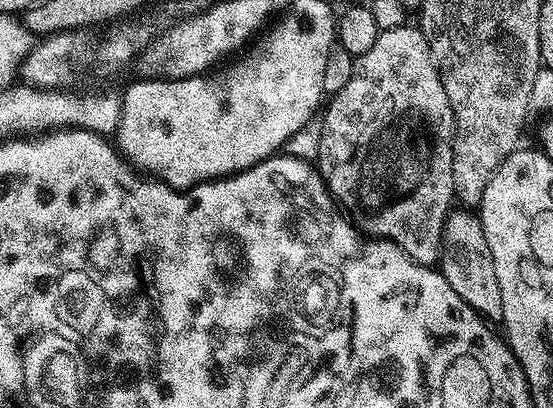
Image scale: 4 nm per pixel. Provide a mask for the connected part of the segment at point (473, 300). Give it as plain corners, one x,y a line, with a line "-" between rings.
451,210
443,223
441,243
441,271
443,277
461,294
463,301
480,316
491,322
502,321
501,289
497,286
497,270
493,270
493,254
485,242
485,230
478,215
471,210

